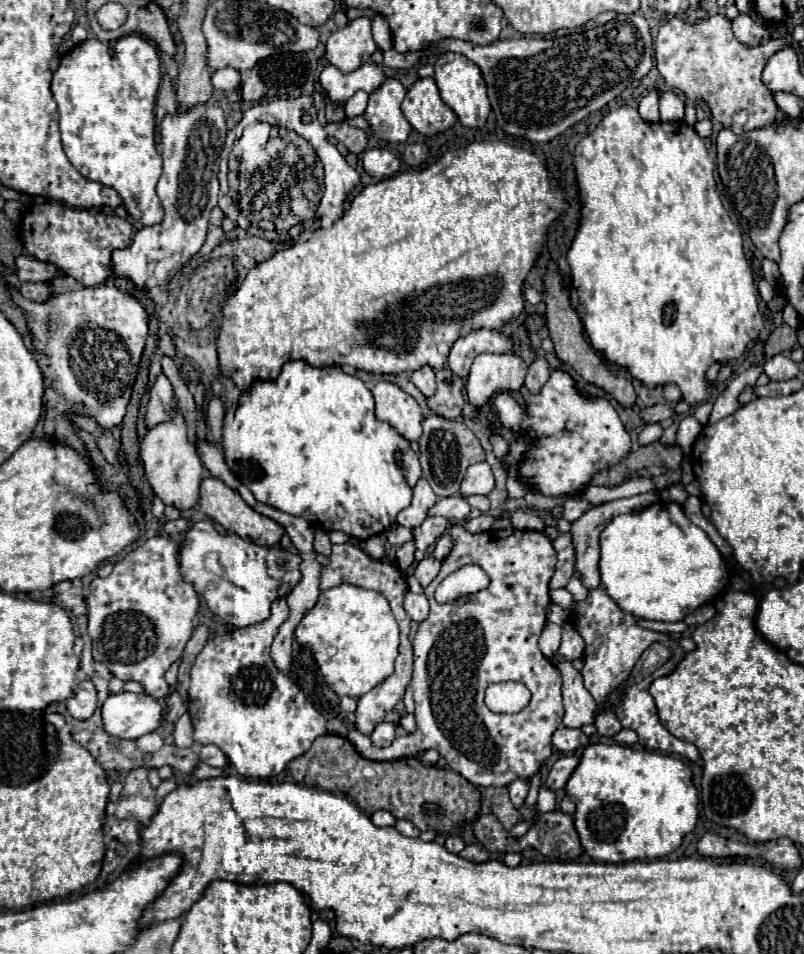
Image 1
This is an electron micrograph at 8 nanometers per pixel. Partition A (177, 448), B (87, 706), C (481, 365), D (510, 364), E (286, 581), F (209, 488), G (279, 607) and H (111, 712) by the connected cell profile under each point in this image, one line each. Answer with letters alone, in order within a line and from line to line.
A
B
C D
E
F
G
H

